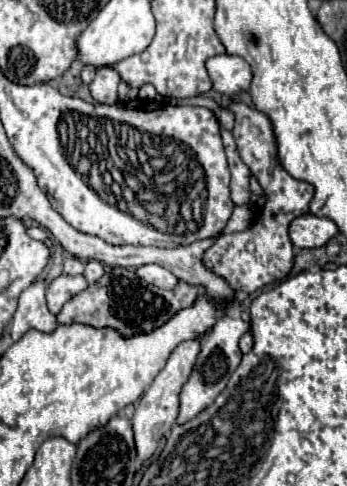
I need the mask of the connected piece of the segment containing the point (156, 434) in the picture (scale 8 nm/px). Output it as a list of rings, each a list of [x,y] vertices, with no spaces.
[[[200,338],[178,344],[174,348],[174,352],[170,354],[166,366],[158,372],[158,376],[154,378],[150,388],[138,400],[136,412],[132,416],[132,426],[134,426],[134,440],[136,440],[138,458],[142,462],[148,462],[154,456],[158,442],[164,438],[166,430],[170,430],[172,424],[176,422],[176,416],[178,416],[178,394],[180,394],[182,386],[186,384],[186,380],[190,376],[190,370],[194,368],[198,352],[200,352]]]

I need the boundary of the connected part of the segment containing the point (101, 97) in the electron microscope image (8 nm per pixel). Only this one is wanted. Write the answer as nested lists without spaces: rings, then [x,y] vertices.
[[[100,68],[96,72],[96,78],[90,84],[90,96],[96,102],[102,102],[102,104],[114,104],[118,100],[116,98],[118,84],[120,84],[120,78],[118,78],[116,70],[112,70],[112,68]]]

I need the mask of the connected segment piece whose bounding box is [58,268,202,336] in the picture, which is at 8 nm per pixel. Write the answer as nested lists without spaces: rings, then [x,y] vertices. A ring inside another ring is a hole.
[[[112,268],[98,282],[90,284],[84,292],[68,300],[58,314],[58,322],[60,324],[86,322],[90,326],[112,326],[122,336],[130,336],[130,334],[154,330],[154,326],[162,326],[176,314],[176,310],[190,306],[198,298],[200,290],[202,290],[200,286],[186,284],[184,280],[178,280],[174,290],[146,288],[146,282],[142,282],[142,278],[134,274],[134,270]]]

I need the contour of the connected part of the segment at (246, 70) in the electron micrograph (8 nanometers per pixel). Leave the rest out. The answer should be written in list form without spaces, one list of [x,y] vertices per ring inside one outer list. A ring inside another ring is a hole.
[[[230,54],[212,56],[206,62],[206,70],[214,82],[214,90],[218,90],[220,94],[248,92],[254,76],[250,64],[244,58]]]

